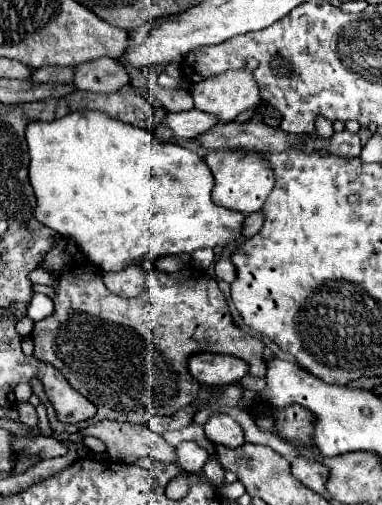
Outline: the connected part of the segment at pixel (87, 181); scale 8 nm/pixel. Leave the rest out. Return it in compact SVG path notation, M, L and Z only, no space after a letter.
M75 111L69 113L61 119L43 123L43 121L31 121L31 125L27 125L27 145L29 145L29 183L33 187L37 205L35 205L35 219L47 227L51 227L55 233L59 233L61 237L71 237L79 249L85 253L85 257L95 263L101 271L109 273L109 271L121 271L127 265L141 265L143 261L157 261L163 255L181 255L181 253L193 253L195 249L203 249L203 247L223 247L229 241L239 239L241 233L241 223L243 223L243 215L235 213L231 209L219 207L211 201L211 189L213 189L213 175L209 171L209 167L205 165L205 161L193 153L187 147L181 147L177 143L171 141L159 141L157 137L153 137L153 133L145 127L133 127L129 123L123 121L115 121L113 117L107 117L107 113L97 113L97 111Z

